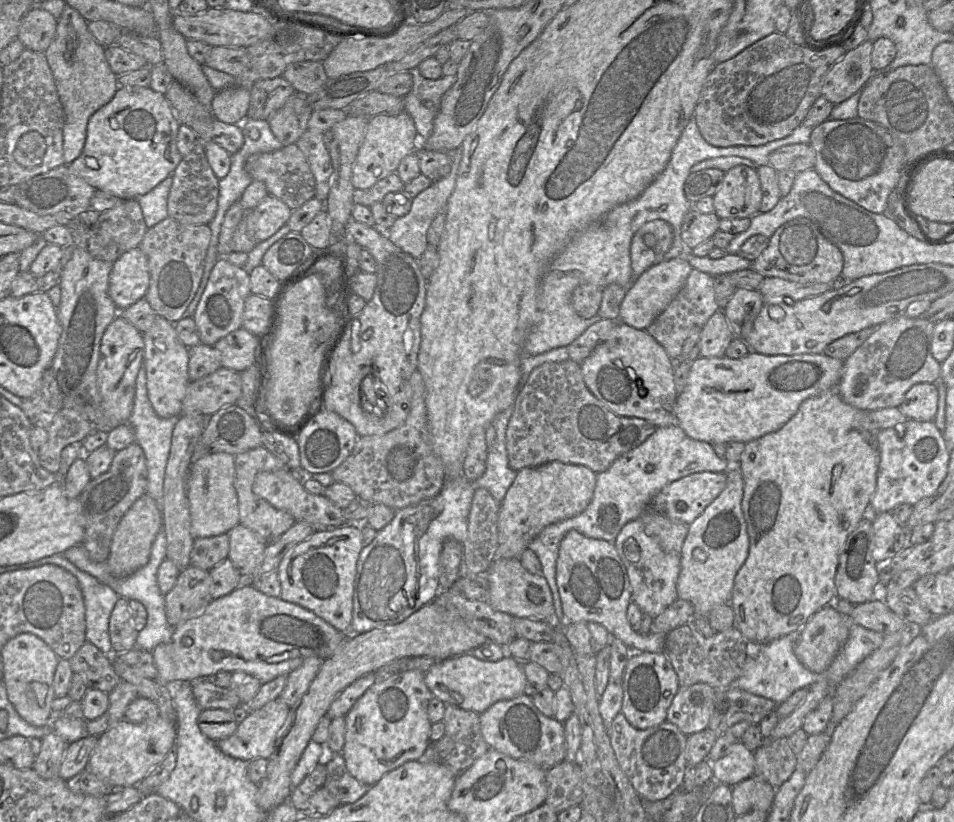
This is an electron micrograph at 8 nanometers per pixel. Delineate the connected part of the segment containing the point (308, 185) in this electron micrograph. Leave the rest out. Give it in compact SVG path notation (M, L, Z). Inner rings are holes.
M296 144L283 146L273 152L250 155L246 160L245 170L253 181L260 181L265 184L269 195L283 201L292 211L315 197L314 175L305 155Z

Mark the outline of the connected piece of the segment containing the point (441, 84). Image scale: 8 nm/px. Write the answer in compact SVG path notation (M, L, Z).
M418 68L408 72L413 72L413 87L403 97L404 112L412 117L420 144L431 135L442 96L454 85L457 76L442 76L433 80L424 78Z

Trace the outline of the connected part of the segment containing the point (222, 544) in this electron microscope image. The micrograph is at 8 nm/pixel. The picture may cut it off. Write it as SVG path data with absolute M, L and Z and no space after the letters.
M221 534L205 538L195 538L190 555L192 566L209 571L228 558L229 536Z

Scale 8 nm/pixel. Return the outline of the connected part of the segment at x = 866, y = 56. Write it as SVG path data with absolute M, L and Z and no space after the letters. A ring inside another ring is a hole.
M868 39L834 63L823 78L821 95L837 105L861 91L874 75L872 50L873 41Z

